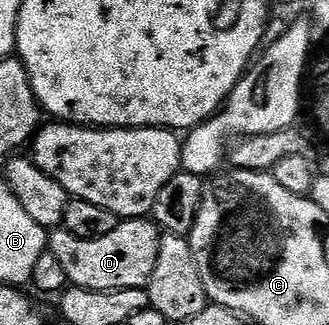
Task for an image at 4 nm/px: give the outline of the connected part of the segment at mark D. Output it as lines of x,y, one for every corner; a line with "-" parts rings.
139,218
137,220
122,220
112,230
112,234
107,234
104,238
95,240
81,240
72,234
68,234
66,229
55,228
48,236
48,250
56,254
56,259
60,266
64,266
64,274
67,281
73,287
87,288
97,292
111,292
112,290
128,290
129,288
145,288
152,278
152,270
156,270
156,254
160,252
160,242
163,233
157,224
150,218

